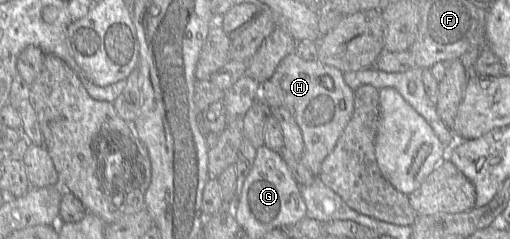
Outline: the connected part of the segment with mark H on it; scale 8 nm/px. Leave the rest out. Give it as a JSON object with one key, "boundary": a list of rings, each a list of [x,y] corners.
{"boundary":[[[294,51],[287,55],[279,63],[274,74],[261,84],[260,93],[261,100],[270,109],[284,107],[292,114],[300,128],[304,142],[301,161],[314,176],[318,176],[322,162],[335,148],[354,110],[354,91],[345,83],[343,73],[339,69],[325,65],[318,60],[304,60]]]}

